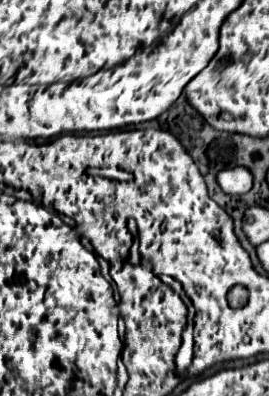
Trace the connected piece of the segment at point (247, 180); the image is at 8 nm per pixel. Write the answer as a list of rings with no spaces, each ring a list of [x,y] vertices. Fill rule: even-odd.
[[[244,167],[224,169],[216,175],[216,181],[228,195],[244,195],[252,189],[252,175]]]

